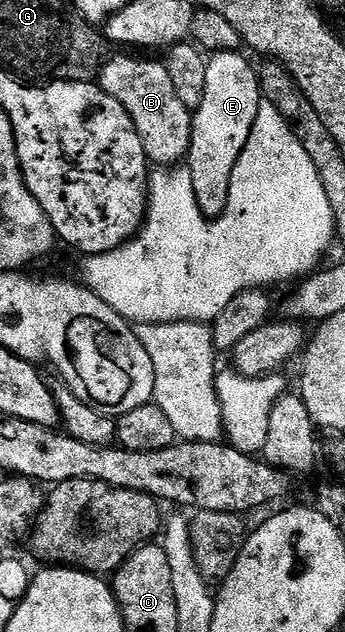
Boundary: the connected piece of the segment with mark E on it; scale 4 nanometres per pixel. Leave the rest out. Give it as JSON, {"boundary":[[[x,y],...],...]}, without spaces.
{"boundary":[[[241,51],[219,52],[207,59],[204,98],[192,112],[192,142],[184,164],[192,174],[196,206],[200,206],[207,218],[221,216],[228,206],[228,190],[232,190],[232,170],[236,170],[236,162],[240,162],[244,146],[248,146],[256,114],[264,103],[255,65],[250,65],[242,55]]]}

